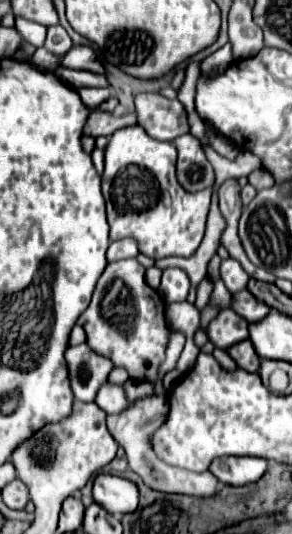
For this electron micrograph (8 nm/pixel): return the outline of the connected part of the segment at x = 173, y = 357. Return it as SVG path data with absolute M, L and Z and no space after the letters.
M172 332L172 336L170 336L170 344L168 344L168 350L166 350L166 360L162 362L160 378L158 378L158 382L156 382L156 386L158 386L158 388L156 388L156 394L164 394L164 388L160 386L162 376L164 376L166 372L170 372L170 370L176 366L182 348L184 348L184 334L180 334L180 332Z

